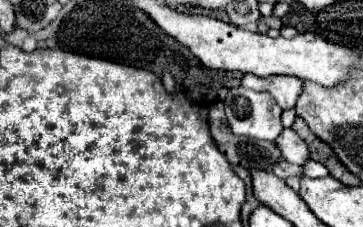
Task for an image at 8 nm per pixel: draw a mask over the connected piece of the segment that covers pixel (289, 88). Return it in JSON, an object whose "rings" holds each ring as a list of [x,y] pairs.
{"rings":[[[244,76],[242,86],[258,92],[268,92],[280,104],[282,110],[296,108],[296,102],[304,90],[302,80],[294,76]]]}

